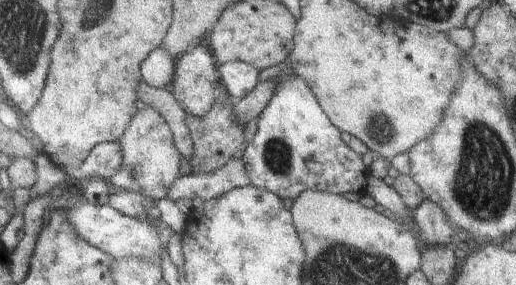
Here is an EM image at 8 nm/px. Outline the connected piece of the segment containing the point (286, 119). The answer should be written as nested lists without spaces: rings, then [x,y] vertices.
[[[288,75],[278,81],[274,97],[257,120],[257,133],[249,143],[242,161],[251,186],[270,191],[281,200],[288,198],[293,202],[308,189],[338,195],[346,195],[348,192],[362,194],[370,177],[370,169],[366,167],[362,155],[344,143],[341,129],[326,115],[313,89],[306,85],[303,78],[294,75]]]

